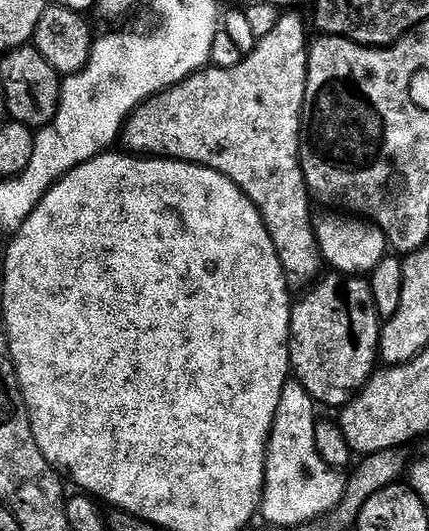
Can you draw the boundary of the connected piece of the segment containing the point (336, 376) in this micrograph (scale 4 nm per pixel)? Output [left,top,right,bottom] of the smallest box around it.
[288,275,382,407]

